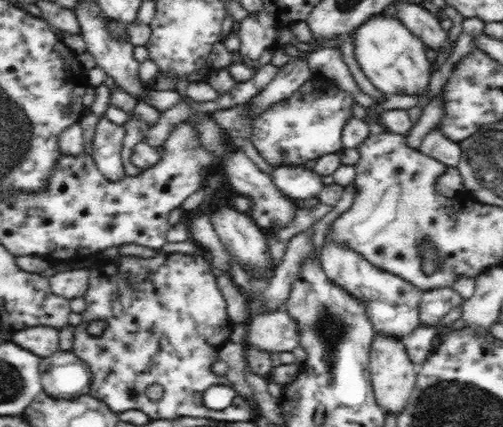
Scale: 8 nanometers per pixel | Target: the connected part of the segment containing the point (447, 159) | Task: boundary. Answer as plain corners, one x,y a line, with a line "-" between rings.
440,129
430,130
417,149
420,153
428,155
443,163
446,167
457,167
461,158
459,144
448,140

